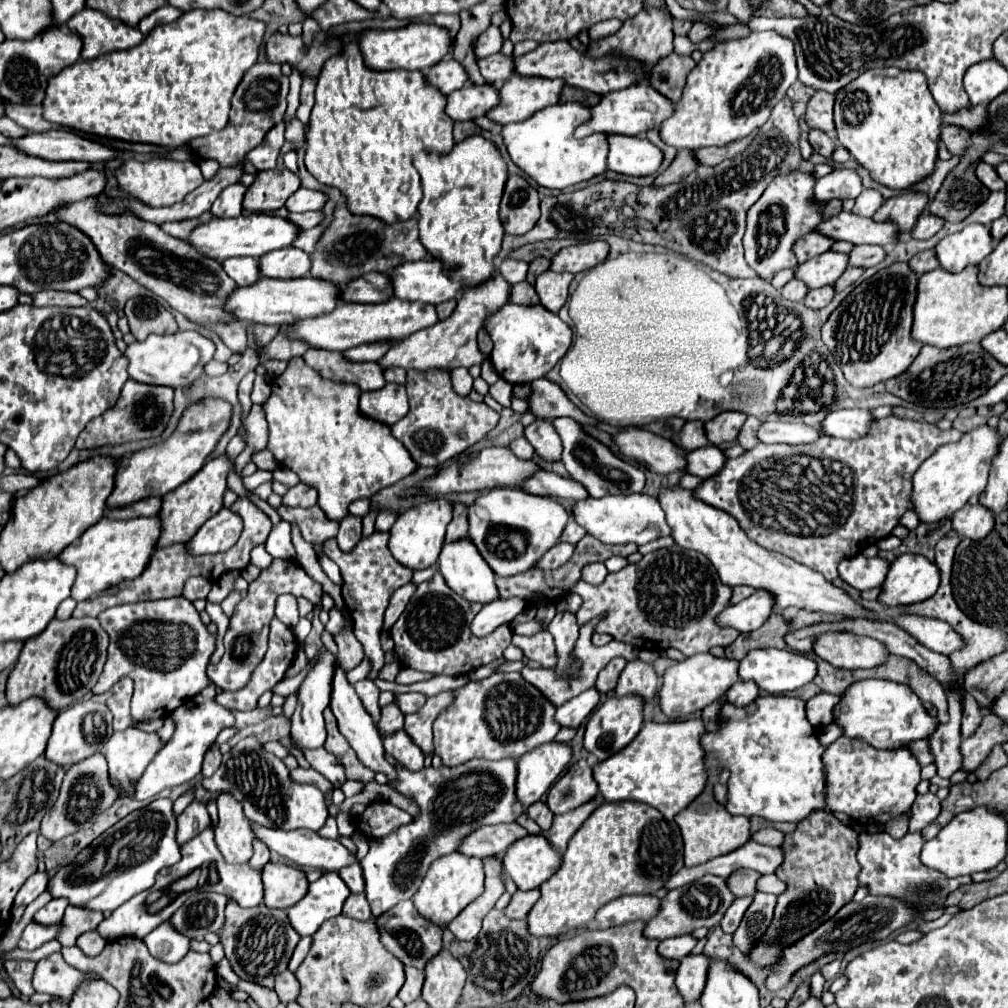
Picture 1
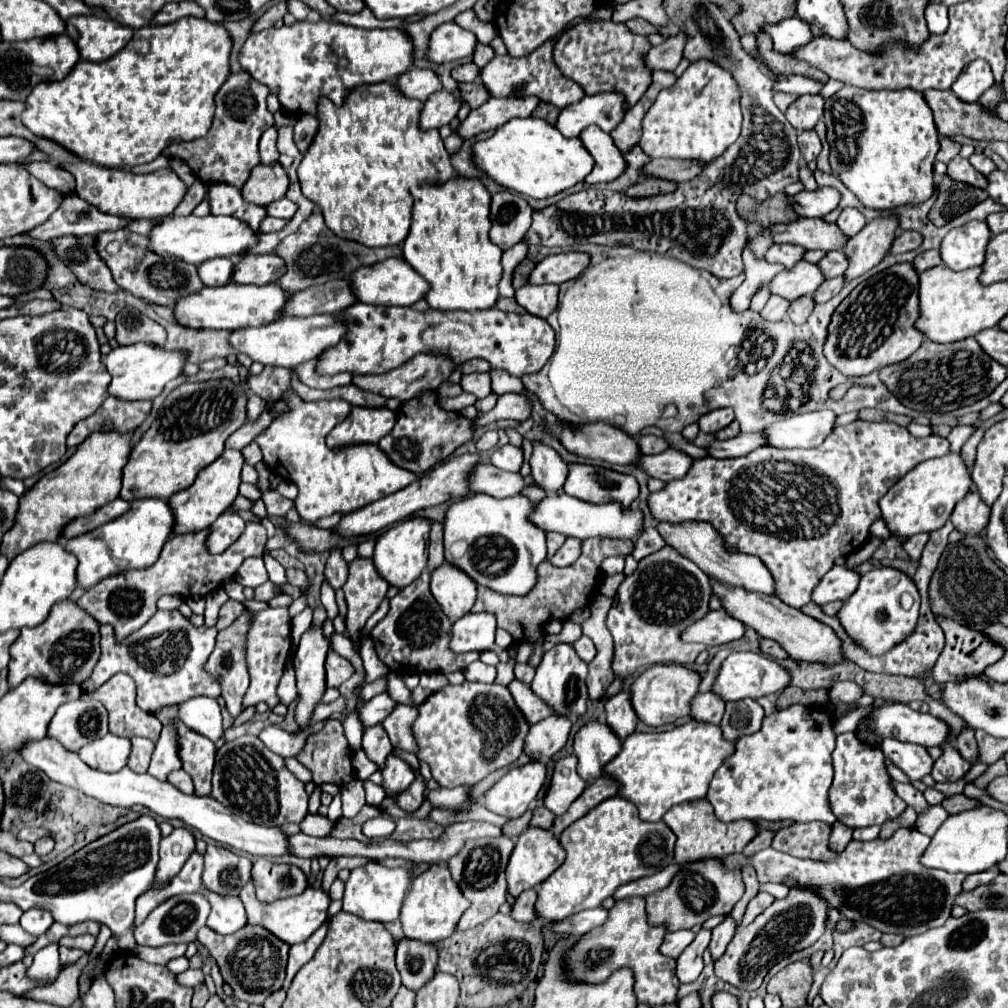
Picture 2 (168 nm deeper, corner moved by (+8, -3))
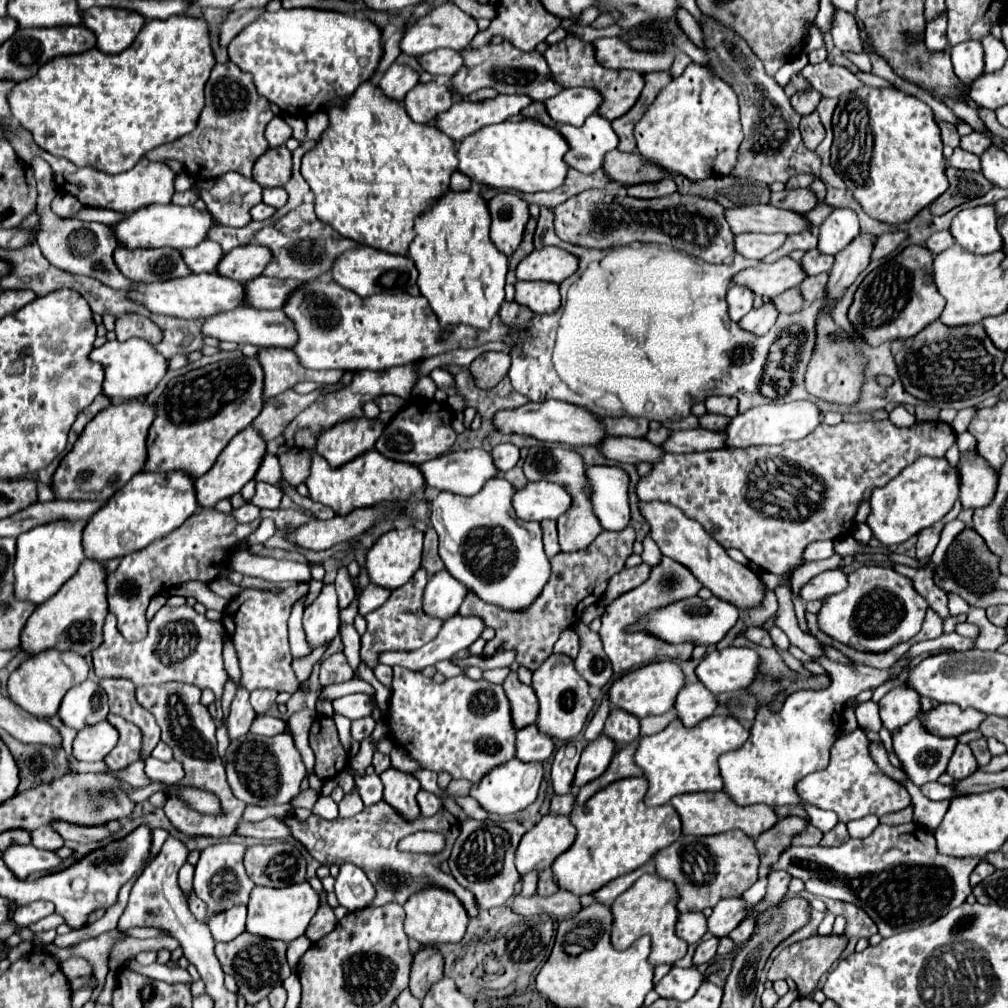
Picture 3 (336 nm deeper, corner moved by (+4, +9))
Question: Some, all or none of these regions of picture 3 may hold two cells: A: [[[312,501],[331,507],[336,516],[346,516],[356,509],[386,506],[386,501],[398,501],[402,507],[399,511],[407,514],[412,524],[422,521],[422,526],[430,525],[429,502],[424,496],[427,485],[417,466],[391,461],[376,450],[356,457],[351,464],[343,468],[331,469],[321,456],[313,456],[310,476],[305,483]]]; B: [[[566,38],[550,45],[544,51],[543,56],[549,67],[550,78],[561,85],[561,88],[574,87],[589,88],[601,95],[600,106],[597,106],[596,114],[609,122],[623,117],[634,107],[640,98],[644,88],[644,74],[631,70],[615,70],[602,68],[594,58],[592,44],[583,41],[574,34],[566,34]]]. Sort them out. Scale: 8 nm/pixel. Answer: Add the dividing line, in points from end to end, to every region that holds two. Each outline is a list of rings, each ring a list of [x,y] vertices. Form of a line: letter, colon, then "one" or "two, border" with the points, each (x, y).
A: one
B: one

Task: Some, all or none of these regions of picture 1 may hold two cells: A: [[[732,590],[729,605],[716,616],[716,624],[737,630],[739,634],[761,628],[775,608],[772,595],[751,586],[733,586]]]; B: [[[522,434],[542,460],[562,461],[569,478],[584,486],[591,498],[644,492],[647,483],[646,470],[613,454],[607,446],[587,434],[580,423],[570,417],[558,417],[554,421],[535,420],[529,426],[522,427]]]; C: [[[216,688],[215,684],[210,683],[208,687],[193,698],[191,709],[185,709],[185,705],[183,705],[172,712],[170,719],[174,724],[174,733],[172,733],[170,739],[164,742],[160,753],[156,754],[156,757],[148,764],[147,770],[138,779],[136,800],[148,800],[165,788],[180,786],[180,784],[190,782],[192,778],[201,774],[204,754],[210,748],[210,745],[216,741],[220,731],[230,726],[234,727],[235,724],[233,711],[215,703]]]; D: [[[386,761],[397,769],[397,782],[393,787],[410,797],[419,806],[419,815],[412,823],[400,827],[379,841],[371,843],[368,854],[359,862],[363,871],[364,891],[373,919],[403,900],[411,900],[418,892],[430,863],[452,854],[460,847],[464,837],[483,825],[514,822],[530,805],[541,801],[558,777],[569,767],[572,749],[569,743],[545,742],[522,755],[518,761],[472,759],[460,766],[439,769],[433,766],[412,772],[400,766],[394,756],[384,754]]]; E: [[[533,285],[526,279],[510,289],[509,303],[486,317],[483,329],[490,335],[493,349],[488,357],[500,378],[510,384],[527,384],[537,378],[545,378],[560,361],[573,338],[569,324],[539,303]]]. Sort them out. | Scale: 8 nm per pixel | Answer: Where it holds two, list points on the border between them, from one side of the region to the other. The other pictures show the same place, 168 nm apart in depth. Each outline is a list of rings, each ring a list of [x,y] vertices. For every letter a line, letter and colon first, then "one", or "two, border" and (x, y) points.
A: two, border (756, 591), (744, 599), (729, 605)
B: two, border (553, 421), (552, 425), (562, 445), (561, 460)
C: one
D: two, border (517, 761), (515, 764), (515, 797), (526, 809)
E: two, border (509, 303), (524, 304), (538, 304)

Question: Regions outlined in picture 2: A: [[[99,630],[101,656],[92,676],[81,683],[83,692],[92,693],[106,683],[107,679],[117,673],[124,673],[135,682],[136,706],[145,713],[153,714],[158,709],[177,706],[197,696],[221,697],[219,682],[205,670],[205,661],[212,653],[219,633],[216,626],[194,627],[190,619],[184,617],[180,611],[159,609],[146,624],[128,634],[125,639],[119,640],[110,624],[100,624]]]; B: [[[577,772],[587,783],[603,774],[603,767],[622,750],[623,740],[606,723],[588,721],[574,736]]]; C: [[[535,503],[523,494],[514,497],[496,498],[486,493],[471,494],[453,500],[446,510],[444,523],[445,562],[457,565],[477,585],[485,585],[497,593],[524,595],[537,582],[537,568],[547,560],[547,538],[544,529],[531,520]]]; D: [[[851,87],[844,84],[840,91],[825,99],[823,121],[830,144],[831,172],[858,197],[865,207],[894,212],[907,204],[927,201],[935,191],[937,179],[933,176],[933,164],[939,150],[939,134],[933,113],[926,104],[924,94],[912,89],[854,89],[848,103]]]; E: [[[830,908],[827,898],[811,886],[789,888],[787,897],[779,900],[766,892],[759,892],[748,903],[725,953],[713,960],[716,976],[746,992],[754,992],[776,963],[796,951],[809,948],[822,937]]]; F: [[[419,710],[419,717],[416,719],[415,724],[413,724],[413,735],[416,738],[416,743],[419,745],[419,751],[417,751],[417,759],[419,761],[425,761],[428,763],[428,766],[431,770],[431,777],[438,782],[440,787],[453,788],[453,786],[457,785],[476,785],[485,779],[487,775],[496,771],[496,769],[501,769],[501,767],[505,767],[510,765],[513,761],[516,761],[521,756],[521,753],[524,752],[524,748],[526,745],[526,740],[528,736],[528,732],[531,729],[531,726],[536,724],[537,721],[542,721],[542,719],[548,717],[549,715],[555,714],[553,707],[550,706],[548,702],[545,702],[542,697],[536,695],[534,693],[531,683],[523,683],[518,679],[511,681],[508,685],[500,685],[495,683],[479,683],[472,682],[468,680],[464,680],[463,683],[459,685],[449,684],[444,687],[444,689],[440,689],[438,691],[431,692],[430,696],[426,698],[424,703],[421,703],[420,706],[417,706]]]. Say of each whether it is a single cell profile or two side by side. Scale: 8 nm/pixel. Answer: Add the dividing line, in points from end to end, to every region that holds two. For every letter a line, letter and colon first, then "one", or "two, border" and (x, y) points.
A: one
B: one
C: one
D: one
E: two, border (774, 899), (746, 926), (738, 926)
F: two, border (507, 685), (515, 703), (530, 726)

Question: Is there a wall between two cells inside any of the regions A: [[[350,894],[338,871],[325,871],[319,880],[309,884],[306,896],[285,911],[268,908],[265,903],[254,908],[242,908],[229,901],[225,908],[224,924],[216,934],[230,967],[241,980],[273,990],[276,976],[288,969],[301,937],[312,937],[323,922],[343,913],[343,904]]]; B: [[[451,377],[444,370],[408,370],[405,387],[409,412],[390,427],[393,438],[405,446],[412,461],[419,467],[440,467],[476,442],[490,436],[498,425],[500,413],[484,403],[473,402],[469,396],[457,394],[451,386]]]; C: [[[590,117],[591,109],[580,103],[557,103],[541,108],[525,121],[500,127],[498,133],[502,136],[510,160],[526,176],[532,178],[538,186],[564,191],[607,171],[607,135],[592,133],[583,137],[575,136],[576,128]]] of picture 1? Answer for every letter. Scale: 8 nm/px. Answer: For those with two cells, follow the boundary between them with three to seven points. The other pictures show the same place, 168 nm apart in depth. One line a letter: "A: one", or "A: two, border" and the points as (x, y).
A: two, border (285, 911), (291, 927), (300, 937)
B: one
C: one

